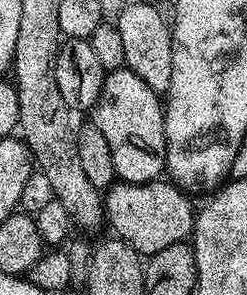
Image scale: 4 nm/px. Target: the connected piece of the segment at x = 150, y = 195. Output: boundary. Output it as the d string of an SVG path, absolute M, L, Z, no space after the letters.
M167 179L140 185L116 183L105 195L105 221L111 224L115 232L112 234L118 240L129 243L129 247L141 255L165 251L165 247L173 247L173 243L187 241L195 227L196 206L191 206L190 199L182 192L186 193Z

